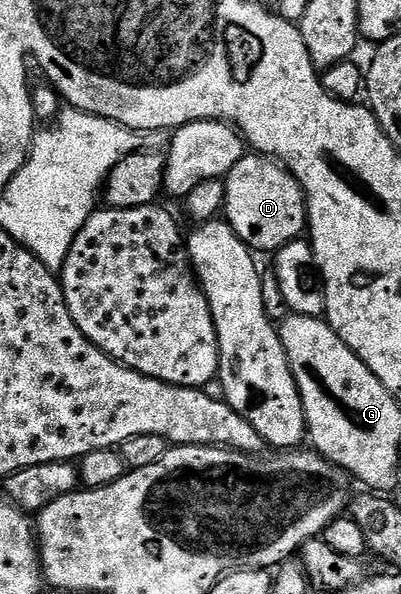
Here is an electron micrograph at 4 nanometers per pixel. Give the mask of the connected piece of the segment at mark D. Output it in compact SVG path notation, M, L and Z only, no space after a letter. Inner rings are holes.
M247 155L243 159L239 159L239 163L235 163L235 167L231 167L229 176L224 178L225 182L225 207L223 210L224 220L229 222L229 226L235 231L237 238L243 242L244 245L249 246L250 250L258 251L257 249L262 249L263 252L272 254L278 249L282 249L287 243L298 240L306 232L307 229L307 214L305 211L305 193L301 189L300 183L291 176L289 170L281 164L280 161L266 157L264 155Z

